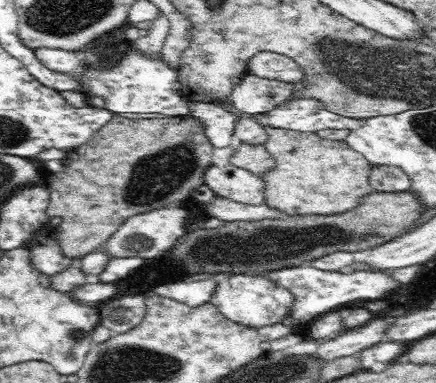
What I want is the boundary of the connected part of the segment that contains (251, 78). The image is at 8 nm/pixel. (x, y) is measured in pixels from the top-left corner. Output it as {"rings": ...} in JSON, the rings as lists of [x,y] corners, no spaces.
{"rings":[[[250,73],[241,76],[240,83],[233,86],[229,99],[216,104],[232,107],[243,114],[262,114],[274,110],[294,94],[294,83],[265,79]]]}

